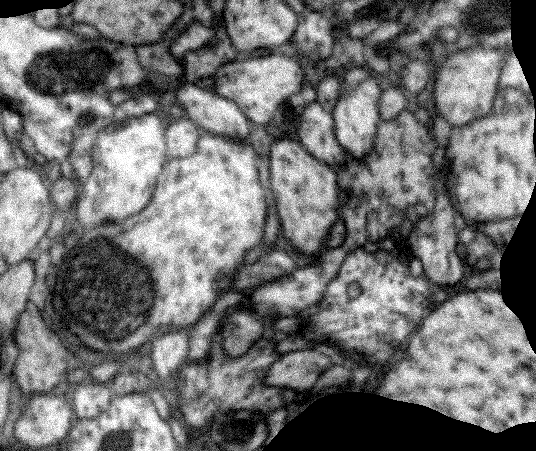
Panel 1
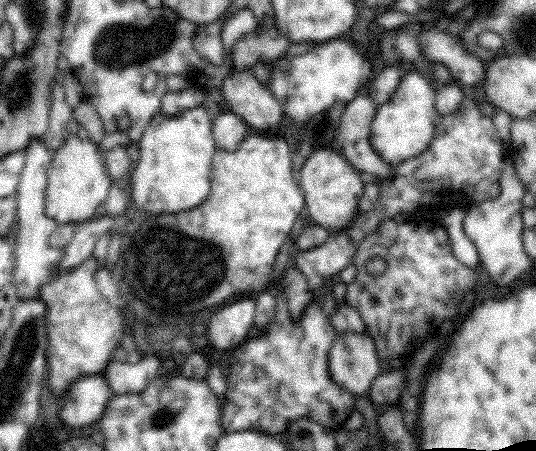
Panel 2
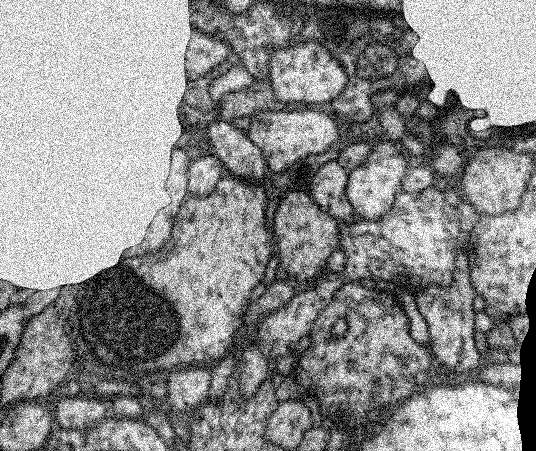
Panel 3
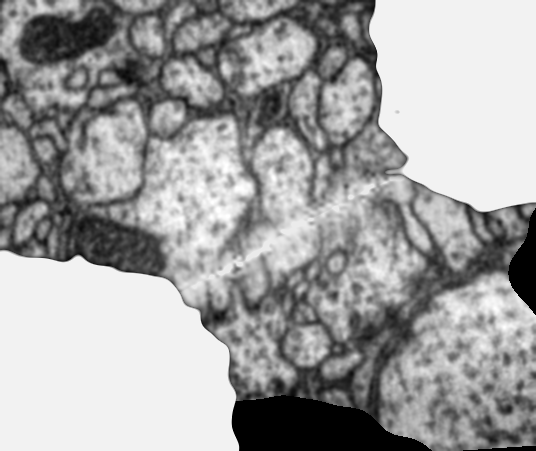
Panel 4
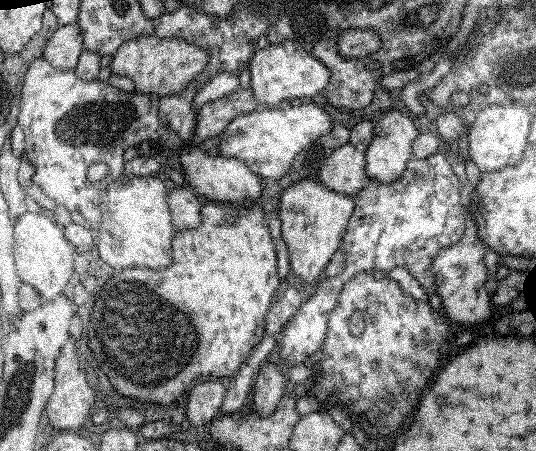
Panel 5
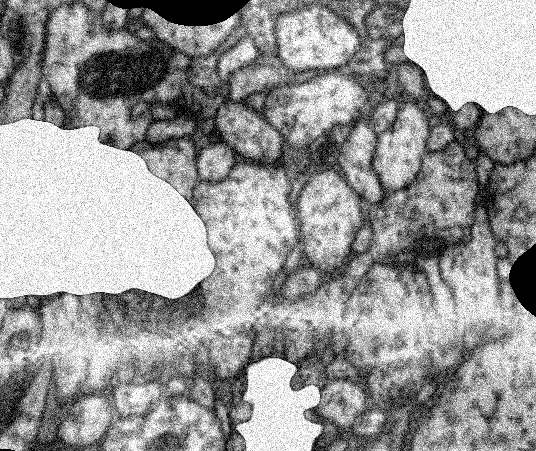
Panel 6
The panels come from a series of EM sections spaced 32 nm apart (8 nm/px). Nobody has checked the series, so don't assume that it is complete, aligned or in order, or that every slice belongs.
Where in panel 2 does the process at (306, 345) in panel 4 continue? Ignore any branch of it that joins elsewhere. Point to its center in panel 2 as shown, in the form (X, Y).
(355, 365)

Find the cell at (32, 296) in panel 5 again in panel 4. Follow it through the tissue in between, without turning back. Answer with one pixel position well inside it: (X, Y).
(7, 217)

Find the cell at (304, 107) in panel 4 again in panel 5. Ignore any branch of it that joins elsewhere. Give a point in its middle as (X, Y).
(344, 172)

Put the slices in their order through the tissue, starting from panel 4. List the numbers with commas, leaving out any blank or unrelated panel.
4, 2, 6, 3, 1, 5

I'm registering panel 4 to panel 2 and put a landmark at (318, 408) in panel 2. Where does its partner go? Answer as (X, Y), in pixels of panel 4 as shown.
(266, 381)

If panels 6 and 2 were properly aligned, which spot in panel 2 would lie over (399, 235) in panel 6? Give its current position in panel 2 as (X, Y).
(412, 196)

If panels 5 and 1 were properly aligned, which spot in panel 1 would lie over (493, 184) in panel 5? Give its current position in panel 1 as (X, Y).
(462, 141)

